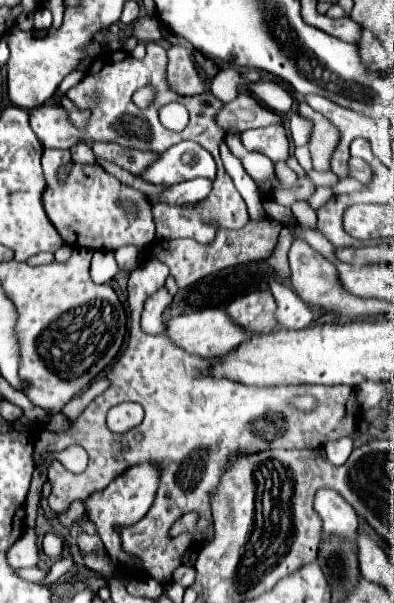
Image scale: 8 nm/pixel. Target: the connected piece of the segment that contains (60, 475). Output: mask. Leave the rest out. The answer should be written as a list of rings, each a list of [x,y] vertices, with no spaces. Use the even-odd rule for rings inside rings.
[[[145,255],[143,263],[139,265],[139,269],[135,269],[129,277],[127,283],[127,301],[129,301],[129,309],[131,309],[131,331],[129,331],[129,343],[127,349],[123,351],[123,355],[113,363],[111,371],[107,373],[109,379],[109,387],[97,395],[91,405],[77,417],[69,421],[67,431],[61,433],[53,433],[47,431],[43,425],[35,427],[31,431],[33,437],[33,447],[35,447],[35,465],[43,465],[45,459],[49,457],[49,453],[57,453],[63,451],[69,445],[83,445],[83,449],[89,455],[89,465],[85,469],[85,473],[75,475],[69,473],[59,461],[49,459],[47,461],[47,479],[51,481],[51,509],[53,511],[63,511],[65,507],[69,507],[71,501],[81,501],[83,497],[87,497],[93,491],[101,491],[105,489],[117,475],[121,475],[123,471],[127,471],[133,465],[141,465],[141,463],[151,463],[157,465],[161,471],[159,477],[159,487],[155,493],[155,501],[151,505],[151,509],[147,511],[147,515],[137,521],[135,525],[129,527],[121,527],[117,529],[119,537],[121,537],[121,547],[127,555],[137,557],[139,561],[139,569],[127,569],[125,575],[149,575],[151,579],[155,579],[161,585],[167,585],[173,581],[173,569],[177,569],[181,565],[181,557],[185,555],[185,551],[191,545],[191,539],[187,541],[179,541],[179,539],[171,539],[167,535],[169,527],[173,525],[173,521],[195,509],[195,511],[207,511],[211,513],[211,493],[219,487],[221,481],[221,473],[225,473],[225,469],[229,467],[231,457],[235,455],[249,455],[249,453],[259,453],[259,449],[317,449],[319,445],[325,445],[327,439],[339,439],[339,437],[347,437],[353,431],[353,425],[359,421],[359,409],[355,405],[355,389],[349,385],[335,385],[335,387],[321,387],[321,385],[297,385],[297,387],[249,387],[249,385],[241,385],[241,383],[233,383],[227,379],[215,379],[211,375],[201,375],[197,369],[199,367],[207,367],[209,359],[205,357],[197,357],[197,355],[189,355],[183,349],[177,349],[175,345],[171,345],[167,341],[167,337],[161,335],[145,335],[139,327],[139,317],[143,311],[143,303],[145,297],[149,297],[149,293],[153,295],[159,287],[165,285],[165,279],[169,275],[169,269],[165,263],[161,263],[157,257],[153,255]],[[293,395],[315,395],[319,405],[315,409],[315,413],[295,413],[289,405],[287,399]],[[123,401],[137,401],[143,405],[145,409],[145,419],[141,425],[137,425],[135,429],[117,435],[111,433],[105,425],[105,415],[113,405],[119,405]]]

